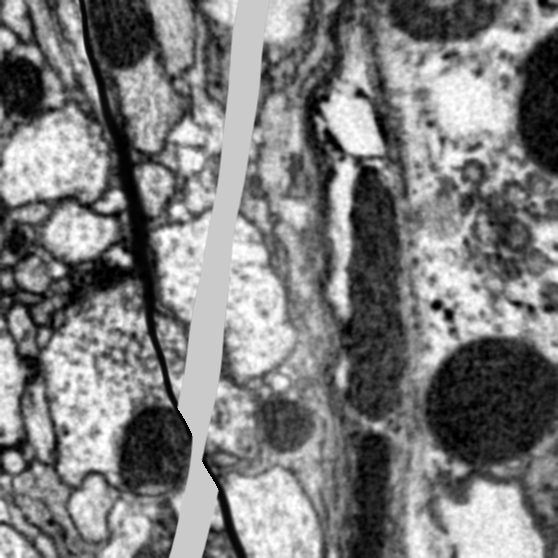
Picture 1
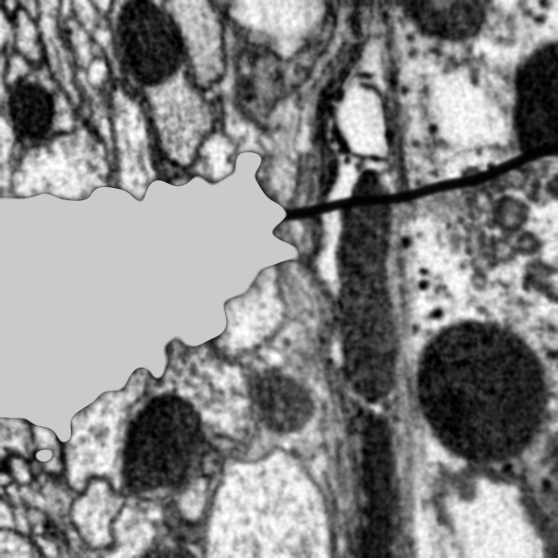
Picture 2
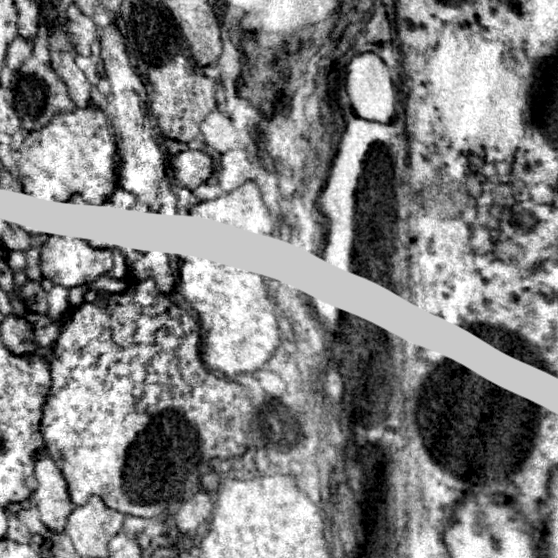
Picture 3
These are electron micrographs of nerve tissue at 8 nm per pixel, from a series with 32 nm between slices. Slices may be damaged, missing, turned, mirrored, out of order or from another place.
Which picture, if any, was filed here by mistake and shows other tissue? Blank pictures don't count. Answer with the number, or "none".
none

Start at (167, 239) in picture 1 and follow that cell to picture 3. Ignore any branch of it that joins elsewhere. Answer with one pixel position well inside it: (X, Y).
(221, 272)

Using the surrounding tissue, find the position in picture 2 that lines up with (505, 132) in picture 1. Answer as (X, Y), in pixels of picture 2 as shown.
(502, 142)

